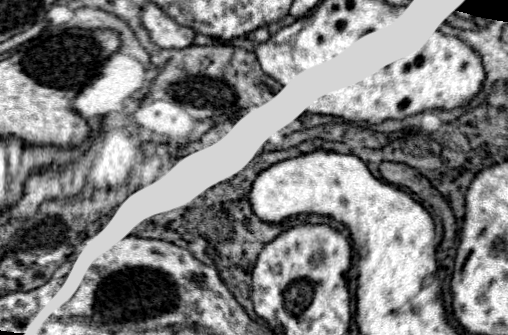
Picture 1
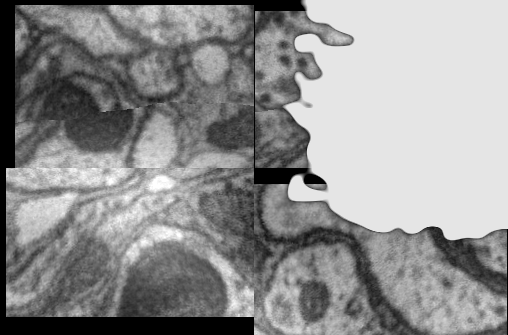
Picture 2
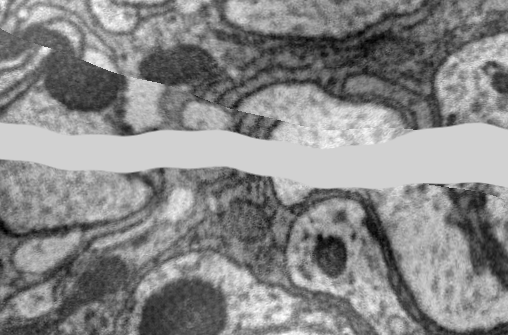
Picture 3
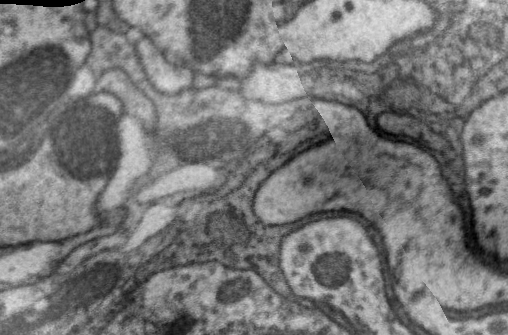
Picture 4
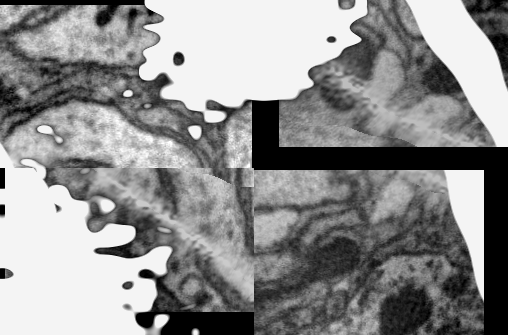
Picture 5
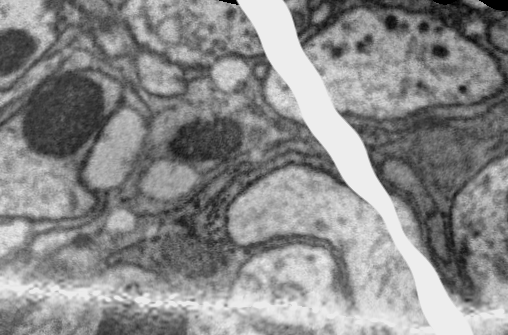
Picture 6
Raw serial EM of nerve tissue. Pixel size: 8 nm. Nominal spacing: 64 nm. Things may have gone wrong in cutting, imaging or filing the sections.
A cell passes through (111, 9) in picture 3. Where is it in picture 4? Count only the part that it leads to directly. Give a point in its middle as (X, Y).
(168, 79)

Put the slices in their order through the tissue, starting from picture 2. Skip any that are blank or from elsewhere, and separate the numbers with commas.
2, 6, 3, 1, 5, 4

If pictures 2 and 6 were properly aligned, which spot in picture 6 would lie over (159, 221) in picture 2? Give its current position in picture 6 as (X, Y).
(123, 262)

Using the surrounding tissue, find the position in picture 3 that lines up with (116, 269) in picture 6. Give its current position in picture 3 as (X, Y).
(175, 261)

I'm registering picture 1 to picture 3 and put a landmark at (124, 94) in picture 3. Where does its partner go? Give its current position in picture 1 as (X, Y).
(101, 83)

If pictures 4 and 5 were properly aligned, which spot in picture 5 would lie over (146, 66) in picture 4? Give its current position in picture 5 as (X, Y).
(395, 8)

